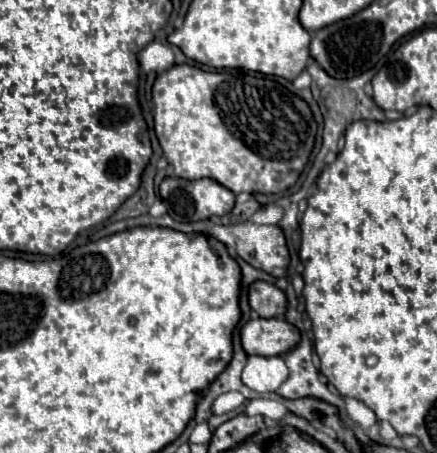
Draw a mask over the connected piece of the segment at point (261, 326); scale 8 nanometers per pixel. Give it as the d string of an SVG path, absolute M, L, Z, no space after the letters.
M253 318L241 328L241 344L249 356L281 356L301 340L301 332L285 318Z

